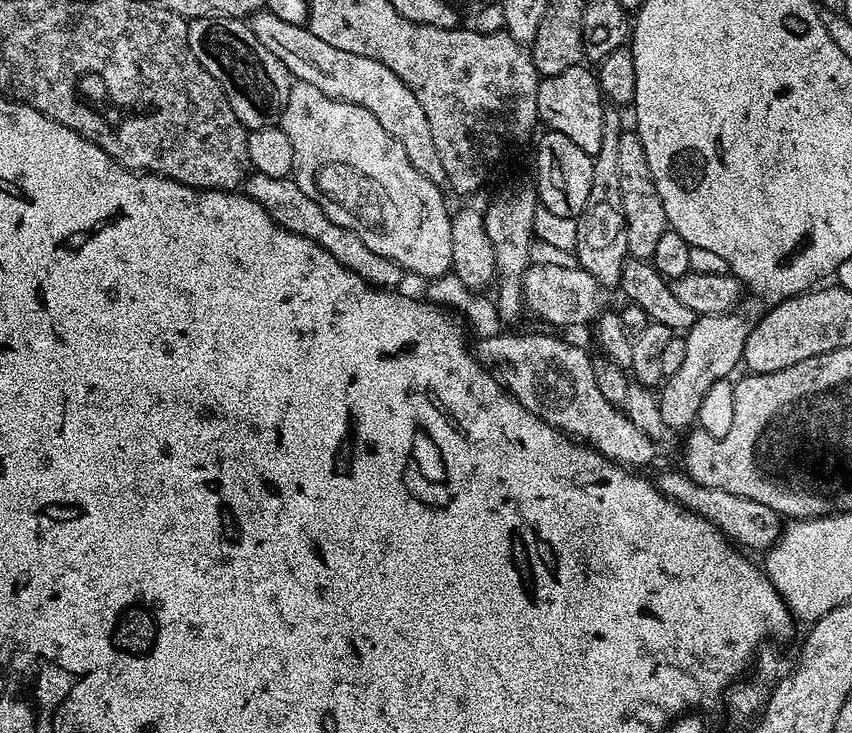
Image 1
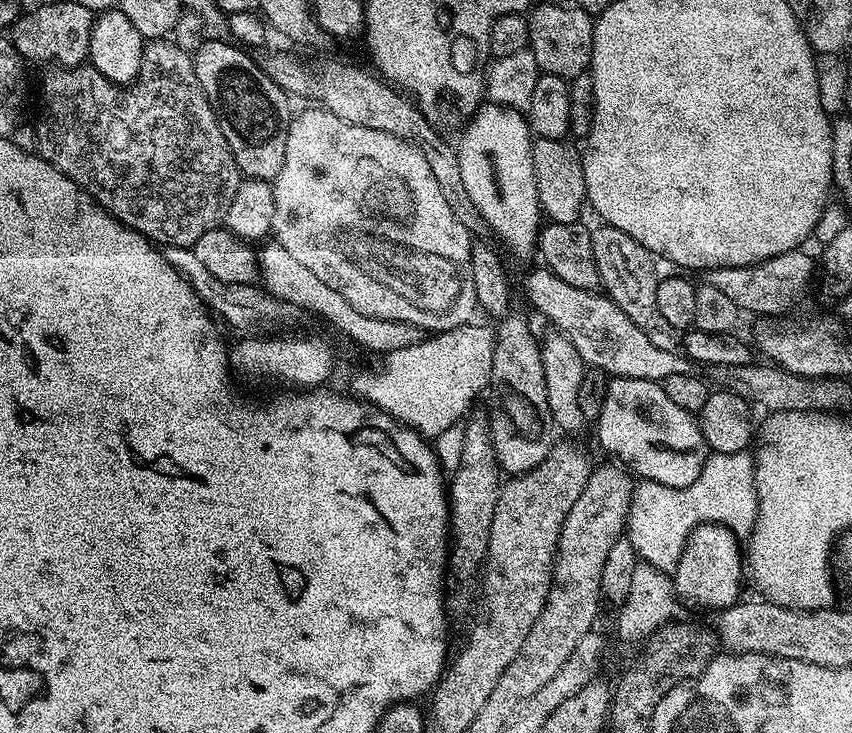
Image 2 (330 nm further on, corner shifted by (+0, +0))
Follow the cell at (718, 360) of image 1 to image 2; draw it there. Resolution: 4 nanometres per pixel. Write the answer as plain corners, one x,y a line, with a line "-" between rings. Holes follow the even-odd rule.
700,524
688,541
674,569
675,595
696,608
723,610
741,599
740,579
746,576
742,544
724,524

